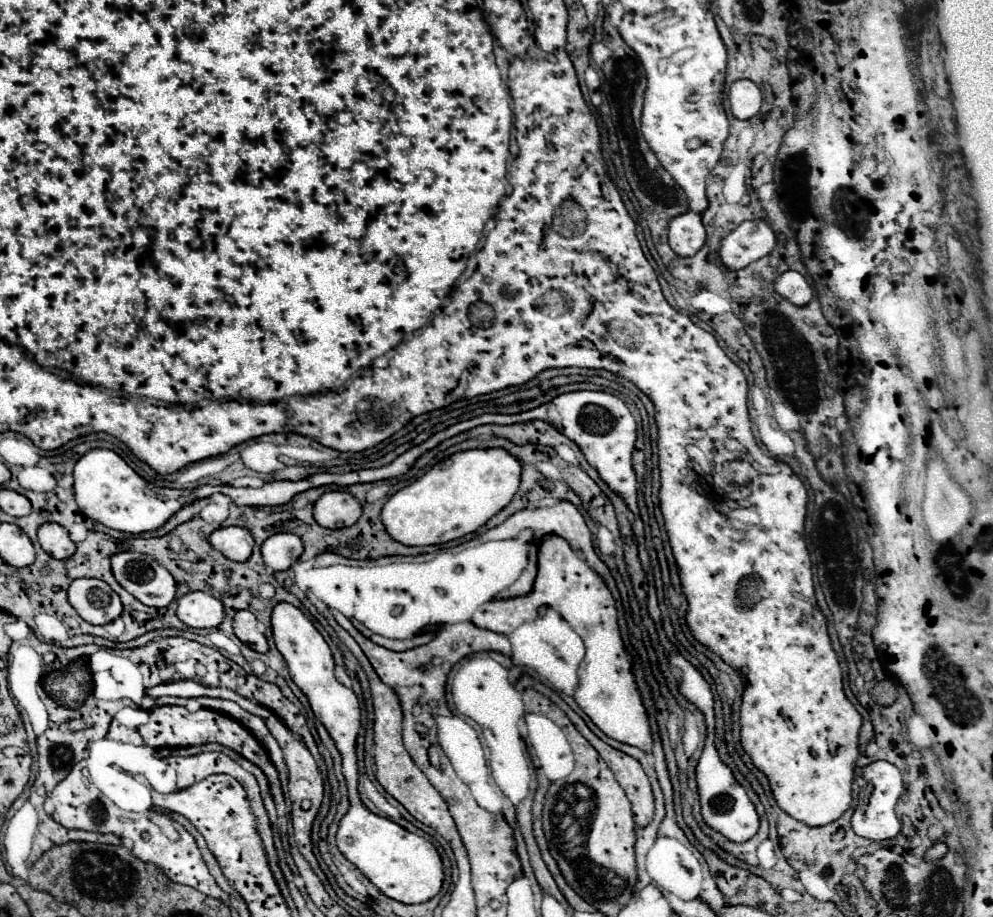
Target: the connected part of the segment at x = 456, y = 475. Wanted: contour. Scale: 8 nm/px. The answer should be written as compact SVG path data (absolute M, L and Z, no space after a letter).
M467 449L433 465L421 479L403 487L381 509L387 533L403 545L439 545L475 533L517 493L521 461L509 451Z

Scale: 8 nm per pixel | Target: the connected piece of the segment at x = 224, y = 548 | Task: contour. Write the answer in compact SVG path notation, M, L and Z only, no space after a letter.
M221 527L211 533L211 545L231 561L247 561L253 551L253 537L243 527Z

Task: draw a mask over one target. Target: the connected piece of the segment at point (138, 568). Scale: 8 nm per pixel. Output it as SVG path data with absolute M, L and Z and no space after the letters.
M123 551L111 557L111 569L117 583L135 599L149 607L165 607L175 599L175 579L155 559L135 551Z

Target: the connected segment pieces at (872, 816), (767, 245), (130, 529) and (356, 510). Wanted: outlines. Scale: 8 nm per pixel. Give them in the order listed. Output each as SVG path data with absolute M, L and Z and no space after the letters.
M875 761L863 769L863 777L867 785L859 793L859 805L853 813L853 831L859 837L872 841L892 839L901 829L901 821L895 813L895 803L903 793L903 779L895 765L887 761Z
M743 221L733 229L721 245L721 261L729 269L743 269L745 265L757 261L759 257L769 255L777 245L775 231L769 221Z
M109 449L87 451L75 463L73 477L75 477L75 485L73 485L75 501L87 517L109 529L117 529L133 535L159 529L175 511L191 503L191 493L187 501L183 501L181 497L179 501L175 501L175 489L163 489L147 483L117 453Z
M327 491L315 503L315 521L327 529L349 527L361 517L361 503L347 491Z

